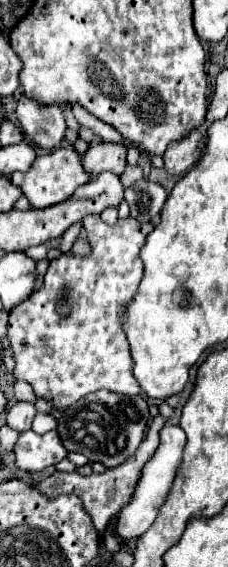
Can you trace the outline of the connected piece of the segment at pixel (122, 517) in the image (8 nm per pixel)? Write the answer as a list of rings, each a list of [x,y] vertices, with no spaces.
[[[165,423],[161,433],[159,433],[159,447],[153,453],[153,457],[145,463],[143,471],[141,471],[141,479],[137,481],[137,491],[133,491],[133,499],[119,511],[117,515],[117,535],[125,541],[139,537],[143,531],[147,531],[147,527],[151,527],[151,523],[157,517],[157,509],[159,505],[165,501],[171,483],[175,479],[175,471],[181,463],[181,455],[183,455],[183,447],[185,447],[185,433],[179,425],[171,425]]]

